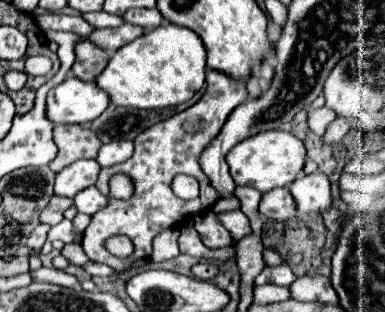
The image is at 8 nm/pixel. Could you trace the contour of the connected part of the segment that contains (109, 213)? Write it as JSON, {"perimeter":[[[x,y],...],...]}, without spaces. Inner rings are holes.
{"perimeter":[[[207,68],[207,90],[197,104],[193,104],[191,108],[141,132],[135,138],[135,152],[133,152],[131,160],[127,160],[123,164],[115,164],[115,168],[103,168],[99,172],[99,180],[95,186],[103,194],[107,194],[109,178],[113,174],[125,174],[133,182],[133,196],[129,200],[109,200],[107,208],[103,208],[91,216],[91,222],[85,228],[83,240],[81,240],[81,246],[83,246],[85,254],[89,256],[89,260],[103,262],[103,264],[111,266],[115,272],[125,272],[125,270],[133,268],[135,260],[149,260],[151,242],[161,230],[183,224],[183,218],[189,218],[199,210],[207,210],[209,206],[213,206],[215,200],[219,200],[219,196],[215,196],[215,188],[211,188],[211,182],[207,180],[207,176],[203,176],[203,170],[199,168],[199,152],[219,134],[219,128],[223,126],[223,120],[227,120],[231,110],[247,98],[249,98],[249,94],[245,90],[243,80],[235,80],[219,70]],[[177,174],[189,174],[199,180],[201,194],[195,200],[181,200],[173,194],[171,182]],[[113,234],[129,236],[135,244],[135,252],[129,258],[125,258],[123,262],[113,262],[119,258],[113,258],[101,246],[105,242],[105,238],[109,238]]]}

